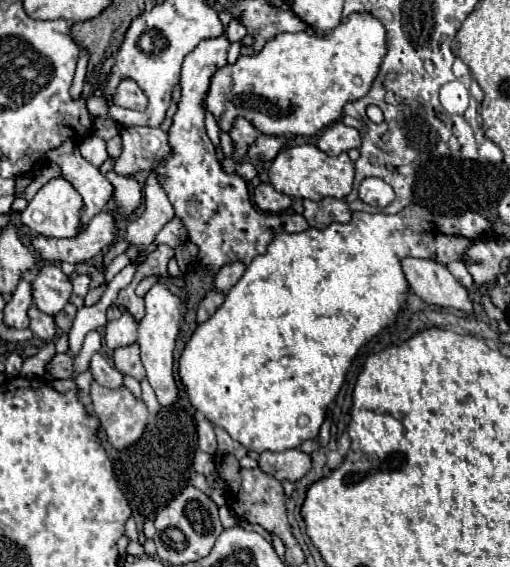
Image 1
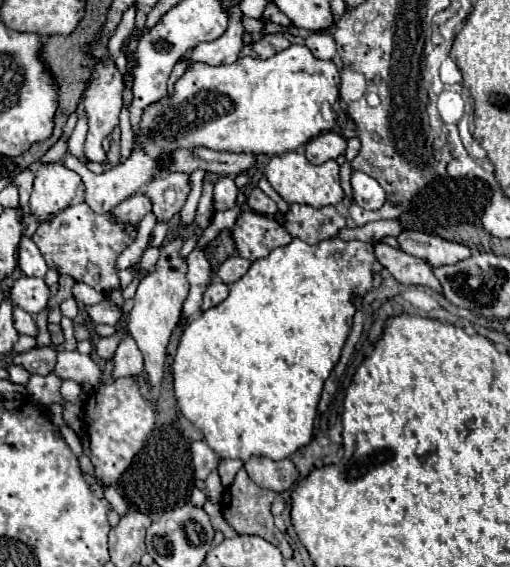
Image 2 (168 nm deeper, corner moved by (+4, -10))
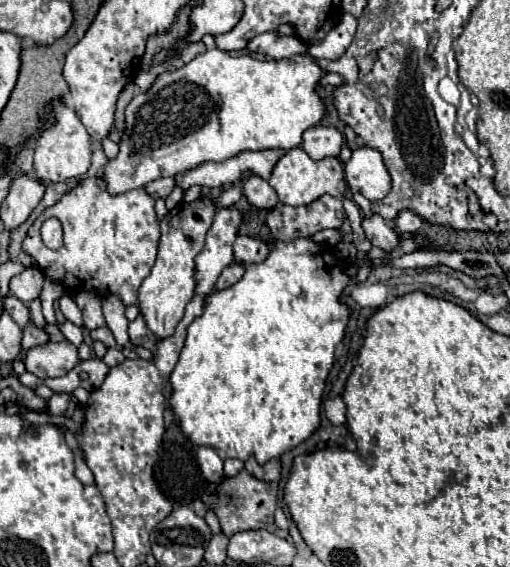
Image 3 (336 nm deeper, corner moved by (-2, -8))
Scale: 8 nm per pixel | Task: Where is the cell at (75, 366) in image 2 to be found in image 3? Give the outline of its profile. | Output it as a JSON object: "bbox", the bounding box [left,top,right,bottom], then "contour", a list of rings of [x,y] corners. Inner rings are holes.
{"bbox":[24,340,82,380],"contour":[[[68,340],[48,342],[44,346],[32,348],[30,352],[26,352],[26,358],[24,358],[26,372],[32,372],[42,380],[64,376],[80,362],[82,360],[78,356],[78,348]]]}

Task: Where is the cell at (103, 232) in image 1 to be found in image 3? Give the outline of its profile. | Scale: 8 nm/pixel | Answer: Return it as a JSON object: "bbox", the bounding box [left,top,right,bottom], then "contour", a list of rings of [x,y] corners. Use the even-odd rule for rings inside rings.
{"bbox":[144,178,176,200],"contour":[[[162,178],[162,180],[150,182],[144,190],[146,190],[146,194],[150,194],[154,200],[158,200],[158,198],[166,198],[166,196],[174,190],[174,186],[176,186],[174,178]]]}

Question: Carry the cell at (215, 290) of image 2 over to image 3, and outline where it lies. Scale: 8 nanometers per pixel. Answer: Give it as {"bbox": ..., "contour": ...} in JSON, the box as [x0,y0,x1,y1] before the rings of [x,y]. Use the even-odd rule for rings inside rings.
{"bbox":[216,262,244,290],"contour":[[[234,262],[234,264],[226,266],[226,268],[222,270],[218,282],[216,282],[216,290],[226,290],[226,288],[234,286],[234,284],[242,278],[242,274],[244,274],[244,266],[242,266],[242,264],[236,264],[236,262]]]}

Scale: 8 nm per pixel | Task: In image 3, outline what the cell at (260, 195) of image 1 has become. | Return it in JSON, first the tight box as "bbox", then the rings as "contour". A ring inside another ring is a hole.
{"bbox":[244,176,278,210],"contour":[[[250,176],[246,180],[246,184],[244,184],[244,196],[248,198],[248,202],[252,206],[262,208],[262,210],[270,210],[270,208],[274,208],[278,204],[278,194],[260,176]]]}

